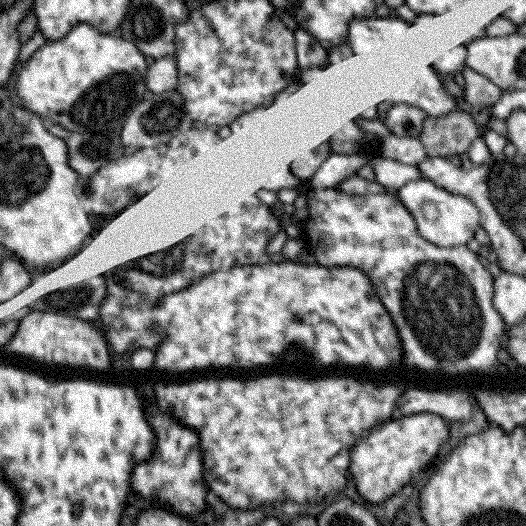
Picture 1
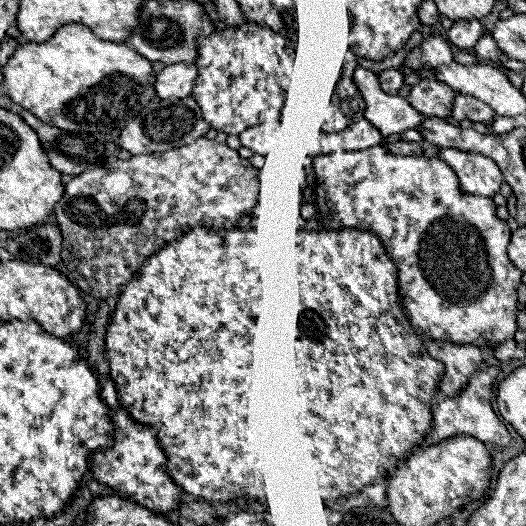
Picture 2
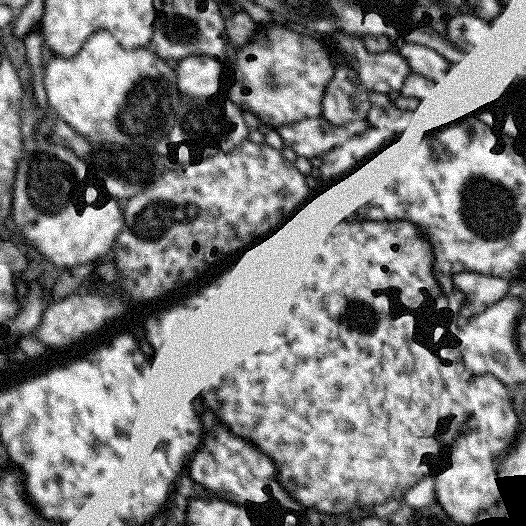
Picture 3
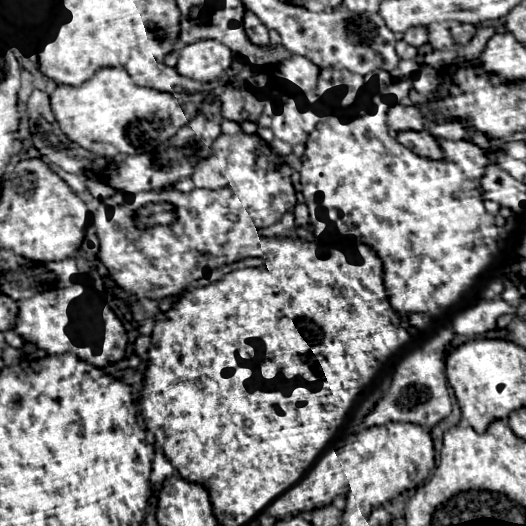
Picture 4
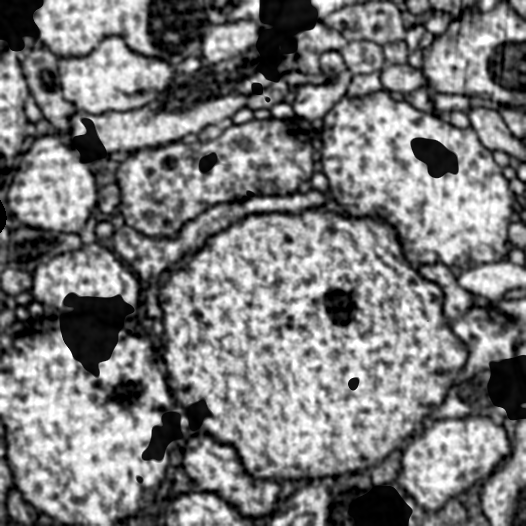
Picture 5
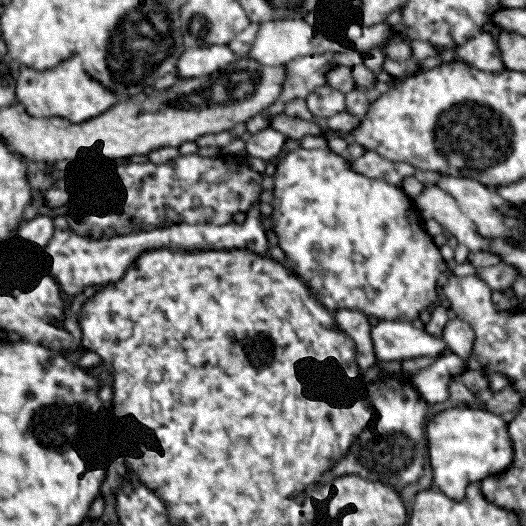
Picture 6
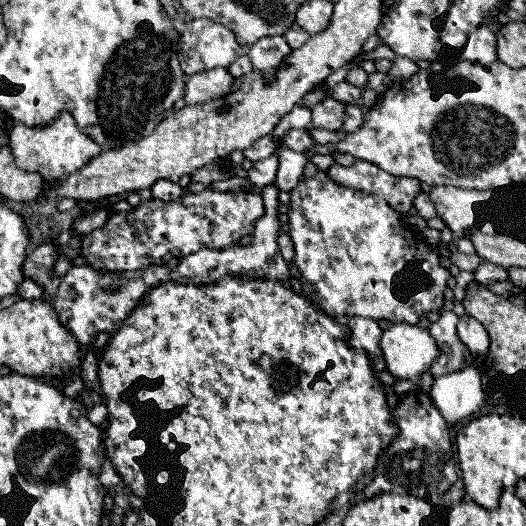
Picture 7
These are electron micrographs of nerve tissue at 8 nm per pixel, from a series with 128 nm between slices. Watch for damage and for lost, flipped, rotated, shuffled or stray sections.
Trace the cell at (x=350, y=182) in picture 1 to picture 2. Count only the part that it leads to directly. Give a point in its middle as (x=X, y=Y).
(x=401, y=148)

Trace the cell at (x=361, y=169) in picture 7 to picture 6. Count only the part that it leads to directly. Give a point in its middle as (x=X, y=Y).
(x=373, y=165)

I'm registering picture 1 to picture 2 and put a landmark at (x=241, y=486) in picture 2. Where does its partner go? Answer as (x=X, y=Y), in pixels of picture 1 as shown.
(x=276, y=490)

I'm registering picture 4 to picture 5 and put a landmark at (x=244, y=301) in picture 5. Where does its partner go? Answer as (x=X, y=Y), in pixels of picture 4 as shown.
(x=227, y=352)

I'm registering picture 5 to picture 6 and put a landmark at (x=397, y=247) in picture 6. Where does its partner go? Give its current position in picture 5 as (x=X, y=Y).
(x=461, y=185)

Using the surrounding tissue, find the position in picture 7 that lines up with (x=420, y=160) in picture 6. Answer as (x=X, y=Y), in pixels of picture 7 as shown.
(x=421, y=169)

